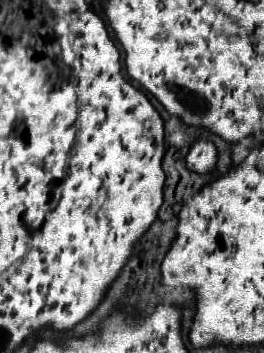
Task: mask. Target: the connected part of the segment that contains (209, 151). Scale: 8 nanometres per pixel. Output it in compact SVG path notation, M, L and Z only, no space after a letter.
M196 139L190 147L190 153L186 157L186 165L188 169L196 171L196 173L206 173L212 171L216 165L216 147L214 143L210 143L208 139Z

